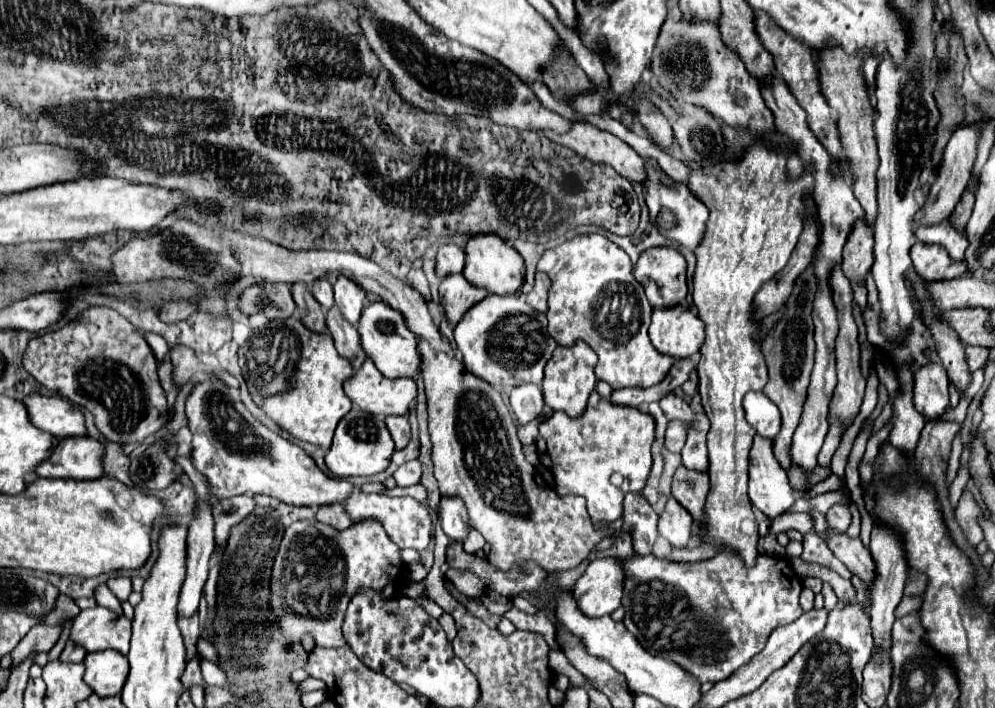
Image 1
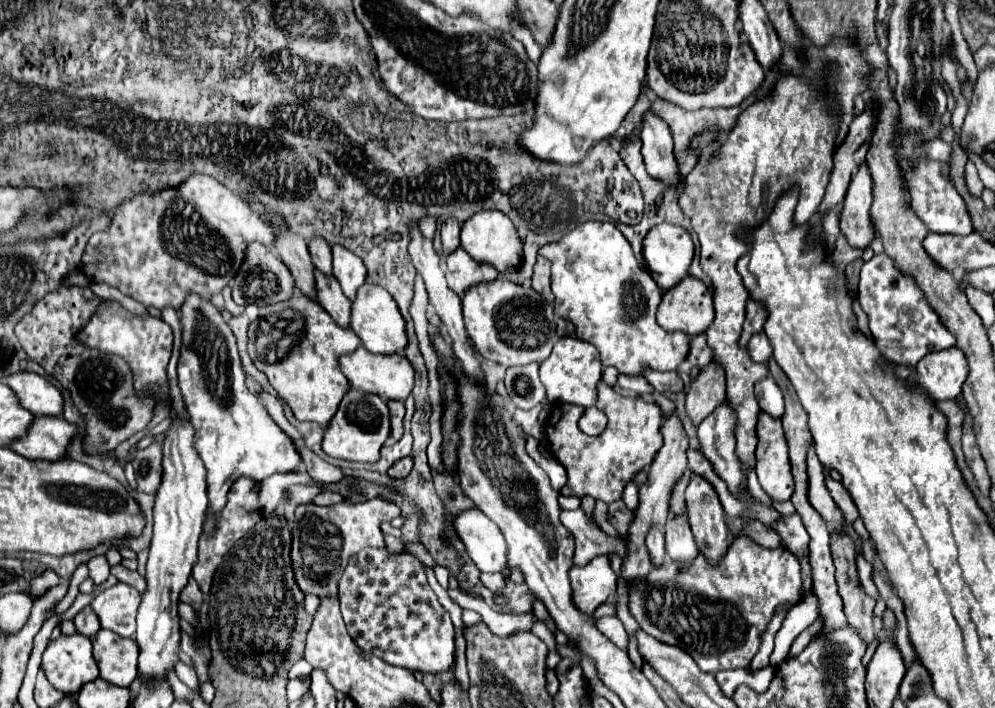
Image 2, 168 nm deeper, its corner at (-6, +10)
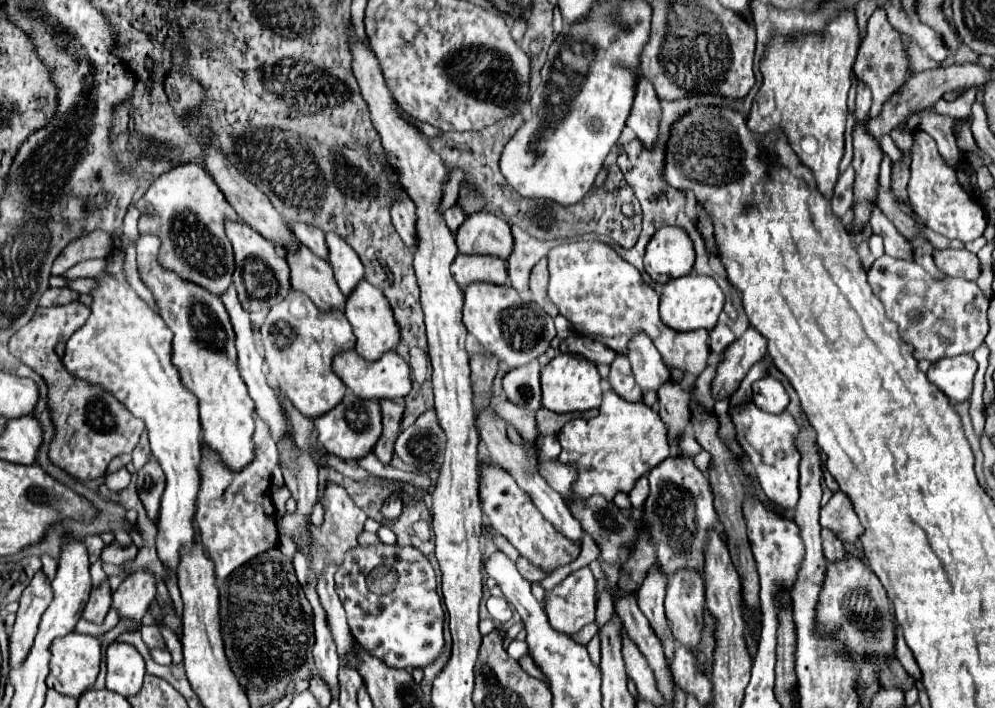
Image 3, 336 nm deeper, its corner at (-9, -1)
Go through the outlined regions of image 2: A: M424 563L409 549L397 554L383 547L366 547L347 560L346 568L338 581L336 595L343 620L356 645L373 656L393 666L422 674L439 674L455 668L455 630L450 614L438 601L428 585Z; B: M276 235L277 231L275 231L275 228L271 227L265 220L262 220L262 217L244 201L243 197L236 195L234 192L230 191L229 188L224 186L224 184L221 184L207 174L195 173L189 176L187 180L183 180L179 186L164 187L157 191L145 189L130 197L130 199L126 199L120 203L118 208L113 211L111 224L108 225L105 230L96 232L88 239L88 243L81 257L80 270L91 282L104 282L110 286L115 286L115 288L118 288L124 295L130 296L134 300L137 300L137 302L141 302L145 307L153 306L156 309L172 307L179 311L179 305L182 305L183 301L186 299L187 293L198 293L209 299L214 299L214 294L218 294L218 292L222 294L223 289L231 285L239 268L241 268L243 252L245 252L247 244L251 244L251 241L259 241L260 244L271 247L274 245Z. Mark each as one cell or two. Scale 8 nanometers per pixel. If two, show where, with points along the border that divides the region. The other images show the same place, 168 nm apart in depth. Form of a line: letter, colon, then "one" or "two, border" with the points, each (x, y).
A: one
B: one

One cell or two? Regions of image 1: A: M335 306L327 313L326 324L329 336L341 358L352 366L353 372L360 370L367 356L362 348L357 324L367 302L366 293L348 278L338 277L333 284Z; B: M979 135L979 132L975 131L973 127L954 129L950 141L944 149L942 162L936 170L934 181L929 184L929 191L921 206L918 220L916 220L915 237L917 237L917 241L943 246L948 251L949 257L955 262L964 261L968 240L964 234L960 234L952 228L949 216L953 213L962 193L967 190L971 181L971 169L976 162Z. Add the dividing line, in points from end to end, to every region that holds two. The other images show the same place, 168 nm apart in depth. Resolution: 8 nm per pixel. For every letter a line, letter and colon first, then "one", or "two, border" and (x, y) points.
A: two, border (335, 305), (341, 315), (351, 325), (356, 327)
B: two, border (948, 219), (946, 218), (932, 225), (916, 226)

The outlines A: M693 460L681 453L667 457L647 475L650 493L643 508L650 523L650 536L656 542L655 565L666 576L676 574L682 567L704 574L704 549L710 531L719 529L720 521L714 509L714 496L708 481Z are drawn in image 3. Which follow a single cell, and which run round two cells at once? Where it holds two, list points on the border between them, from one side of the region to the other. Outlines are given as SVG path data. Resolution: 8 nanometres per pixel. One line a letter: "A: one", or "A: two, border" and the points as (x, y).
A: one

